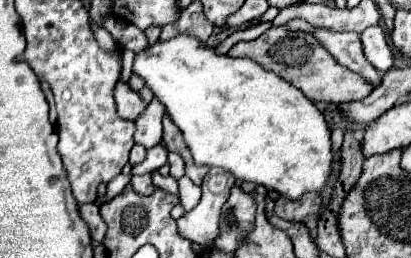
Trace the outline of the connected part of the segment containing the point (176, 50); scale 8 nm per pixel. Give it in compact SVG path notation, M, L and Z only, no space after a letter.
M177 34L167 42L149 44L135 54L133 74L145 80L155 98L163 102L169 118L183 132L183 138L199 166L219 166L235 178L255 182L267 190L297 200L305 192L321 192L331 172L331 132L323 114L307 100L301 90L285 82L271 70L257 66L251 58L231 58L217 54L215 48L199 42L195 36Z

